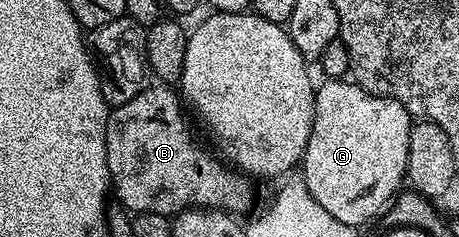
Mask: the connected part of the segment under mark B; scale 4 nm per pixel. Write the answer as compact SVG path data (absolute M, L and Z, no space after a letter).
M167 84L148 85L133 100L110 111L107 167L114 197L124 209L135 214L174 216L188 208L218 208L228 212L245 209L251 202L252 183L191 142L191 130L183 115L184 103L171 90L174 89Z

